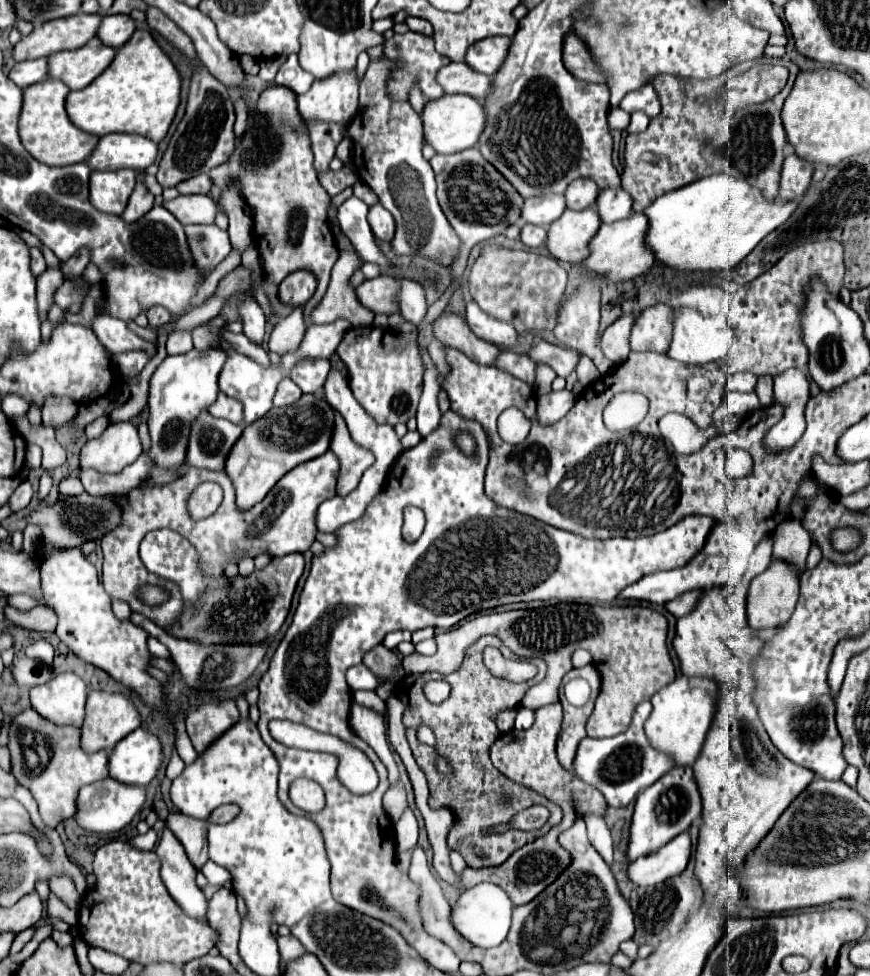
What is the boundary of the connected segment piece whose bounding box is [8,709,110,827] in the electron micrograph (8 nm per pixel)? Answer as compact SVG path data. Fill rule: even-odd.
M28 709L28 711L20 713L12 721L12 725L10 725L10 745L8 747L10 747L10 753L12 753L12 763L20 763L20 765L14 767L12 775L24 787L28 787L28 791L32 793L32 797L38 803L40 817L42 817L42 821L48 827L56 827L60 821L64 821L68 817L74 817L78 789L82 785L94 783L98 779L106 779L110 775L108 773L108 751L96 751L96 753L82 751L82 747L80 747L80 729L78 727L72 727L72 725L62 727L62 725L50 723L48 719L38 715L34 709ZM22 729L38 731L38 733L46 735L52 741L52 749L54 749L52 759L50 759L48 767L40 775L36 775L36 777L30 777L28 771L26 771L26 759L24 759L24 753L22 753L22 739L20 739Z

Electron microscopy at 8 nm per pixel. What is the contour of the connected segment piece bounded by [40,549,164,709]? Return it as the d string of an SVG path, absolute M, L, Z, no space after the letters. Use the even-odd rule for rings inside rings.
M80 549L56 551L52 557L48 557L42 563L40 581L40 601L56 611L60 641L64 641L86 663L104 669L116 681L140 693L146 705L162 709L162 685L146 673L146 667L150 665L150 651L146 647L148 633L142 627L136 627L130 621L122 621L114 615L110 607L110 595L104 591L96 567L82 557Z

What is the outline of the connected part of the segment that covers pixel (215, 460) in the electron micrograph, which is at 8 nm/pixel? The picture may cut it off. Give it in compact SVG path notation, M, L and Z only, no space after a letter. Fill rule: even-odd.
M208 411L202 413L190 433L188 465L208 471L224 471L230 449L242 435L242 427L226 419L216 419Z

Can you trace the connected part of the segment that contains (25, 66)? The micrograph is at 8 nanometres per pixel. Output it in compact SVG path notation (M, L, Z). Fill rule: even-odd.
M34 59L34 61L22 61L16 63L8 75L18 87L26 89L42 79L48 77L48 59Z

